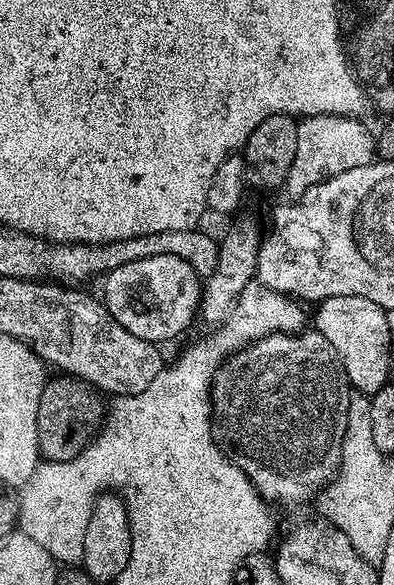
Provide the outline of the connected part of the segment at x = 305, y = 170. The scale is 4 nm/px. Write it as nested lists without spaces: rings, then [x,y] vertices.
[[[307,115],[299,122],[296,161],[292,161],[284,184],[284,191],[290,194],[291,200],[301,199],[312,185],[323,183],[333,175],[375,162],[376,139],[362,122],[361,118],[348,115]]]

